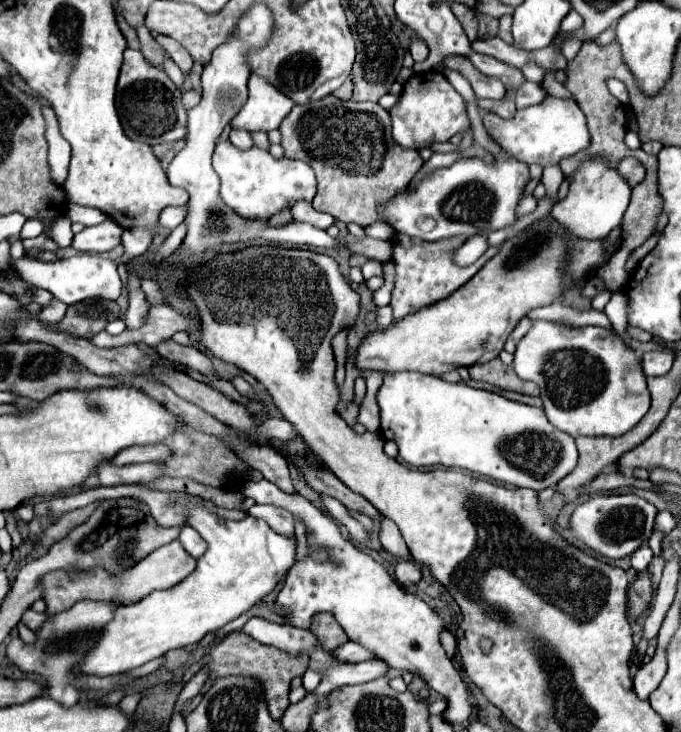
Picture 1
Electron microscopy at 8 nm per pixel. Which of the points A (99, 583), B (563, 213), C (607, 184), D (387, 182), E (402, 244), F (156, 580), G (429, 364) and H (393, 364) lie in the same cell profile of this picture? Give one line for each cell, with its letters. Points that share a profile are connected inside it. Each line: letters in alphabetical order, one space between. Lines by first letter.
A F
B C
D
E
G H

